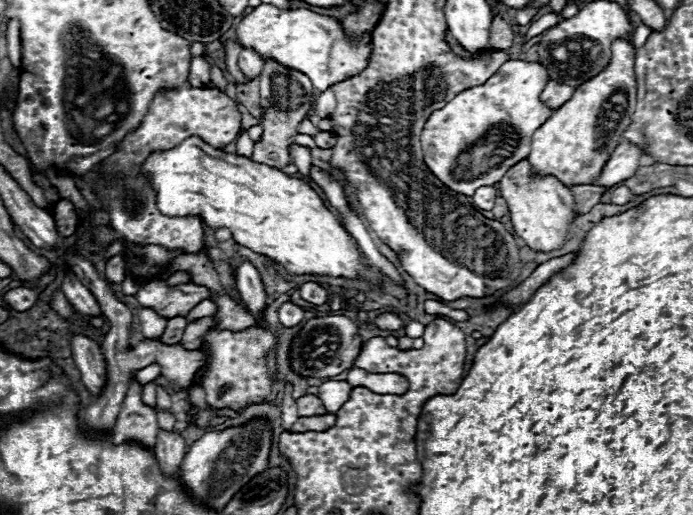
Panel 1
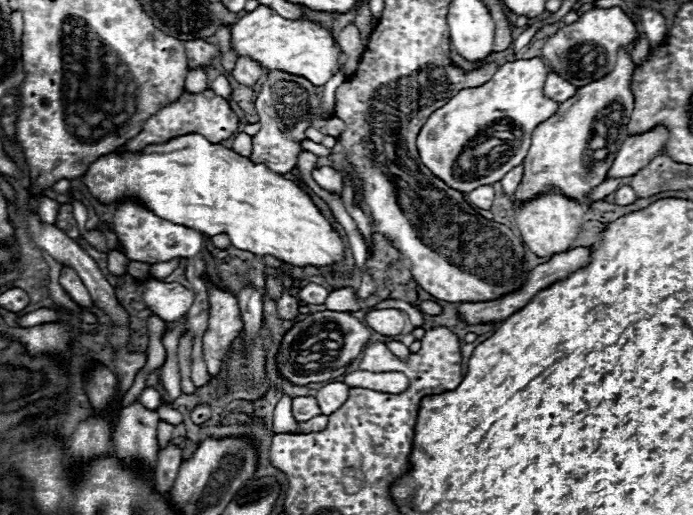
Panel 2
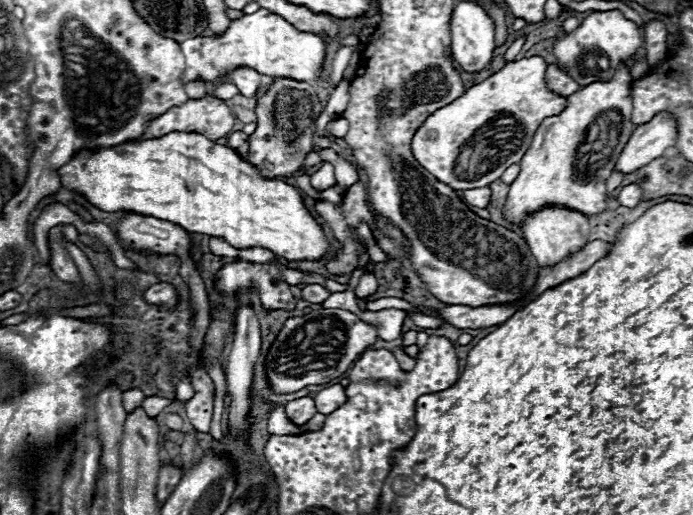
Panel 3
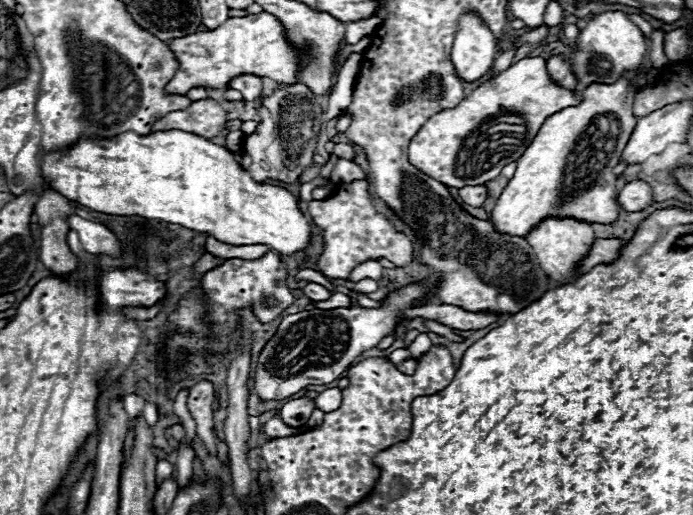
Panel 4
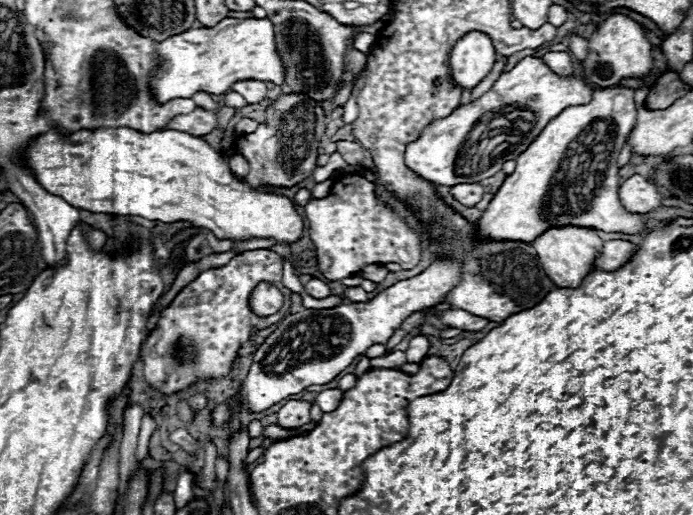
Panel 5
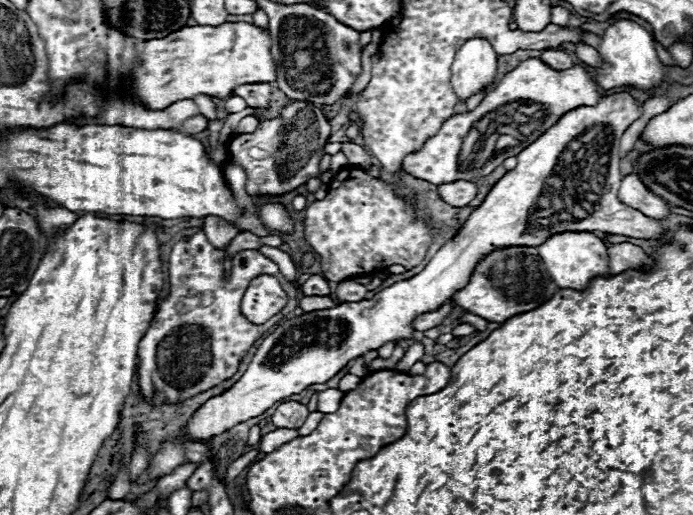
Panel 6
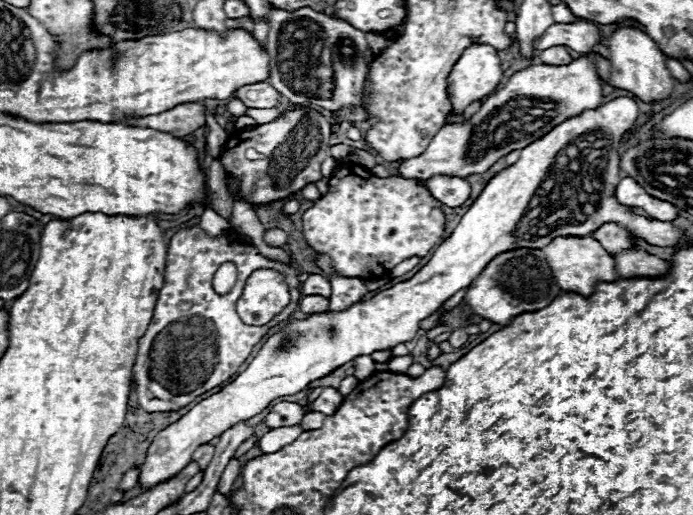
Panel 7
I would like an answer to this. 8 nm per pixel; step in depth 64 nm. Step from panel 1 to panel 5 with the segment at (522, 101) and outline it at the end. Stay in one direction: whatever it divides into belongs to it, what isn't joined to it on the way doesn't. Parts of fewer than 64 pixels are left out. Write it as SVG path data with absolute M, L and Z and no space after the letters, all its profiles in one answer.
M526 56L512 70L502 72L494 86L478 100L458 106L450 116L426 126L422 136L406 148L406 166L440 186L480 182L486 176L494 176L506 160L516 160L542 128L564 108L588 104L590 96L592 86L580 76L574 74L572 78L560 78L542 58Z

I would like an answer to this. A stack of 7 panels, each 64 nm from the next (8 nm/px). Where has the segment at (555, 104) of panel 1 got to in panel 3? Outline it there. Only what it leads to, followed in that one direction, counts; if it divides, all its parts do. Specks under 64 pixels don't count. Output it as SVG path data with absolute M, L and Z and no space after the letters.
M550 64L548 70L546 70L546 84L548 84L548 88L550 88L554 94L566 96L566 98L580 88L566 72L562 72L562 70L560 70L558 66L554 66L554 64Z

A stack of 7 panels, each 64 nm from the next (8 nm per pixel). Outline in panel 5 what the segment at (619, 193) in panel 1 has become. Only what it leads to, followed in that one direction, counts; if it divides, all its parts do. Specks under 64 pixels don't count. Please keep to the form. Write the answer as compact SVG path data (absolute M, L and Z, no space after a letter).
M634 174L620 186L620 200L628 212L640 214L646 214L662 204L656 186L644 180L640 174Z

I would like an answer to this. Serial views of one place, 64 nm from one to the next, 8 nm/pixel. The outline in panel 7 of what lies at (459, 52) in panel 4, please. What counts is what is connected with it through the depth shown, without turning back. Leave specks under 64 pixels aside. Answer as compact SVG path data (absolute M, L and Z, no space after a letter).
M470 44L448 76L452 112L462 112L470 102L482 100L502 80L502 62L490 44Z

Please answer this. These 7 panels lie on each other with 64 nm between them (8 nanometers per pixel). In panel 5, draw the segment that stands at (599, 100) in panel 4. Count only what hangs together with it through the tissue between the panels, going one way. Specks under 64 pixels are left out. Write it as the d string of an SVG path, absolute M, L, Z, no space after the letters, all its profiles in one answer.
M624 86L592 88L592 100L582 106L564 108L546 128L536 136L536 140L516 158L516 170L504 180L500 190L494 194L488 210L478 220L480 234L492 240L514 240L532 242L550 226L586 226L604 232L626 232L636 234L646 230L638 214L628 214L618 200L618 154L636 124L636 104L634 90Z

